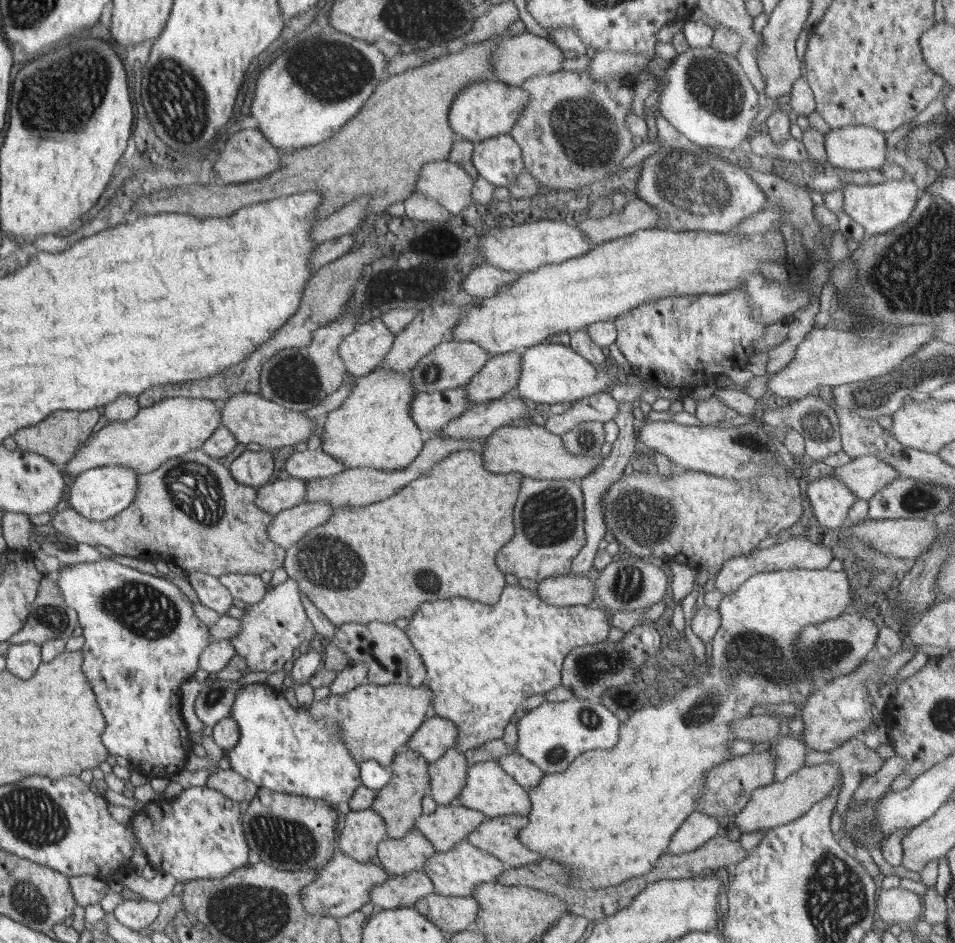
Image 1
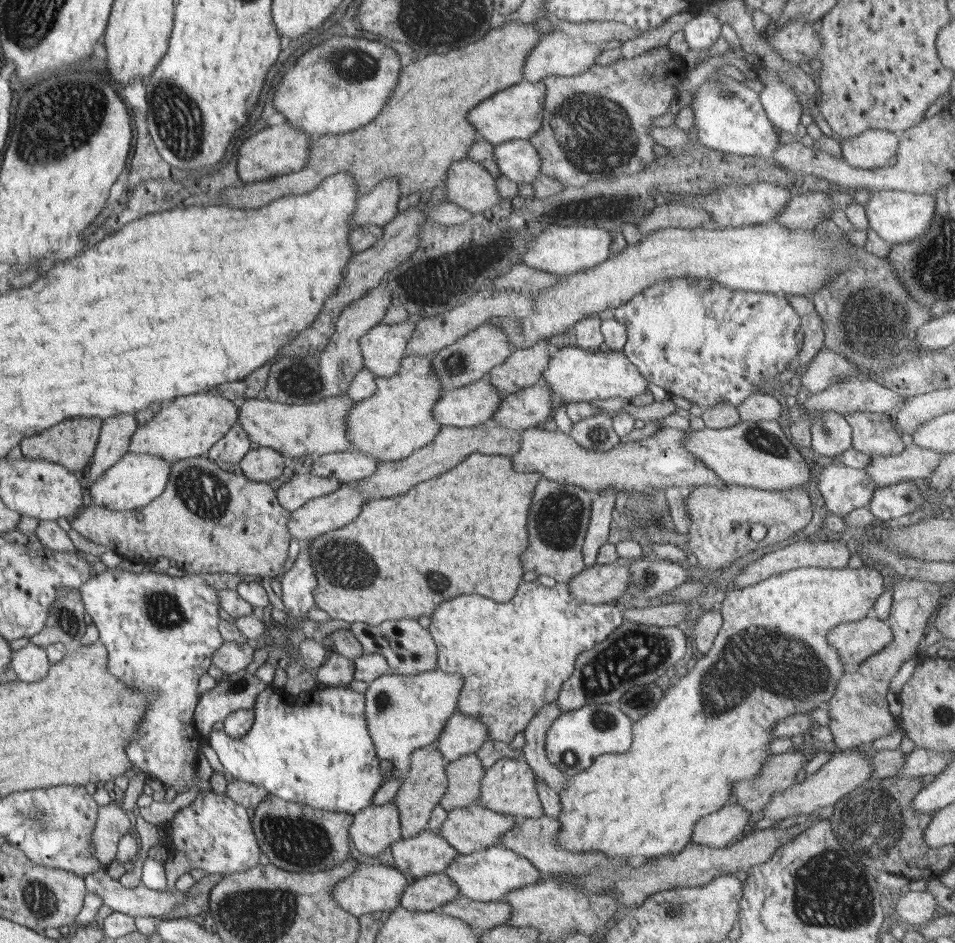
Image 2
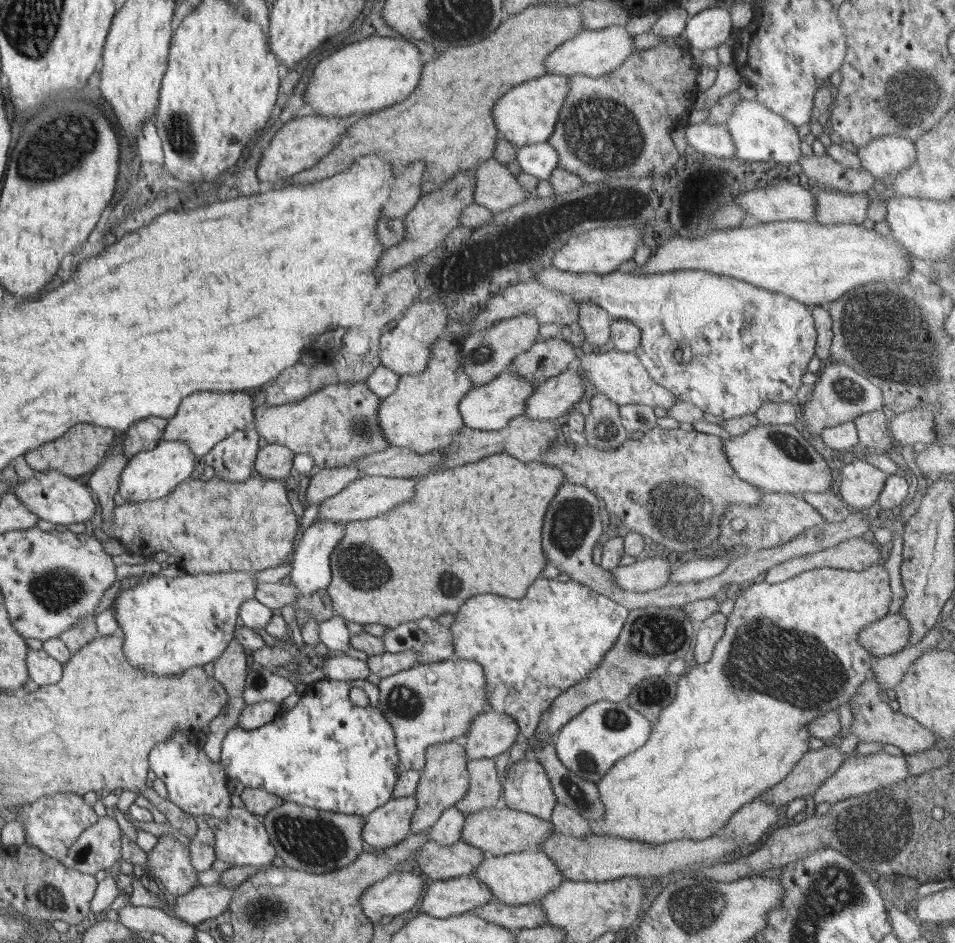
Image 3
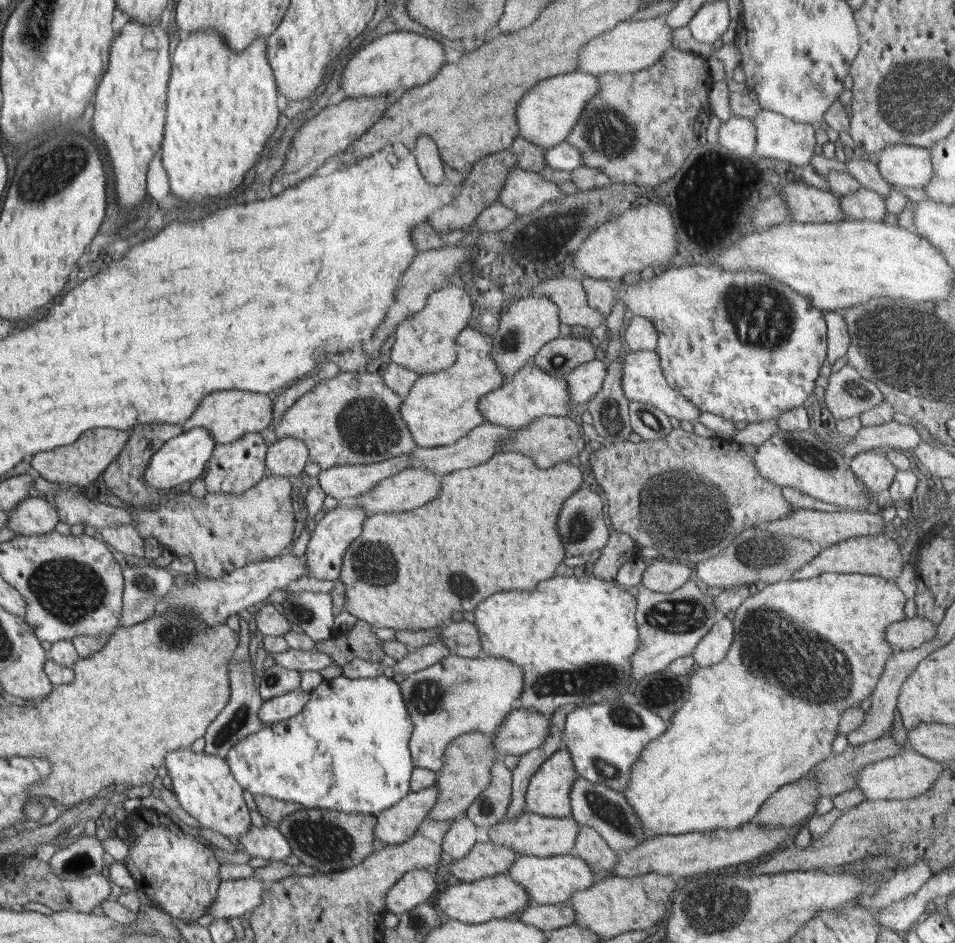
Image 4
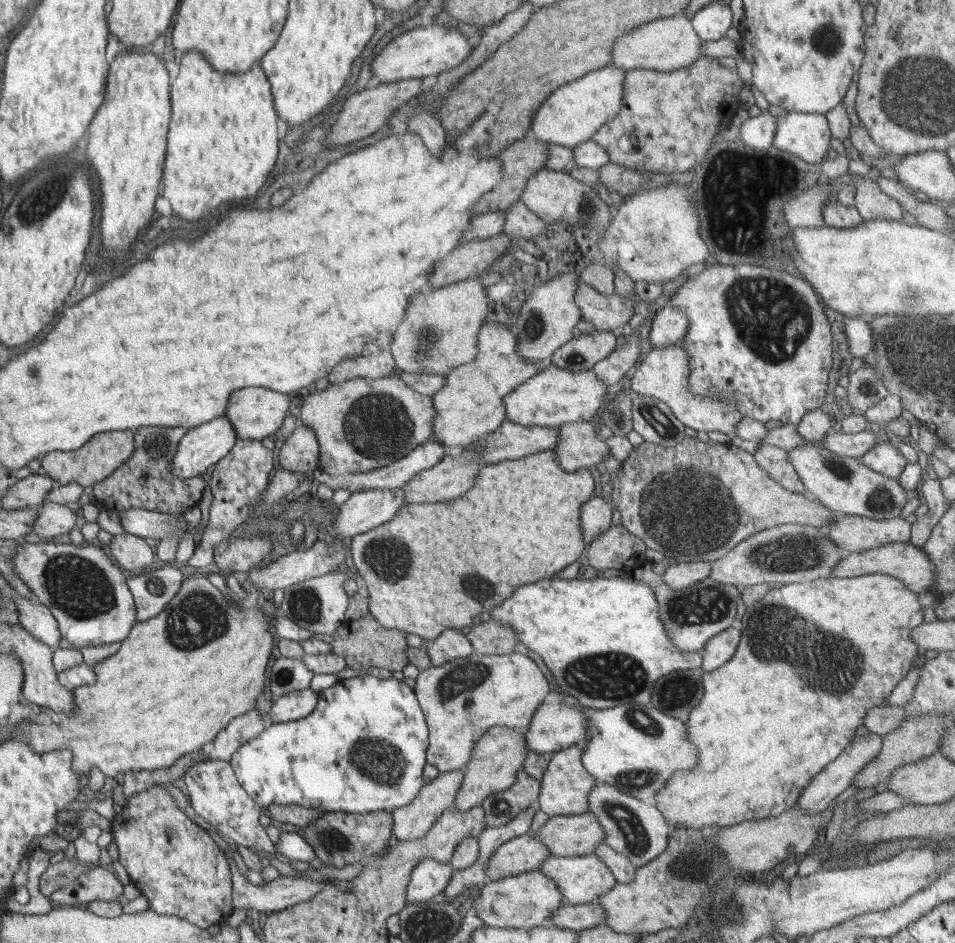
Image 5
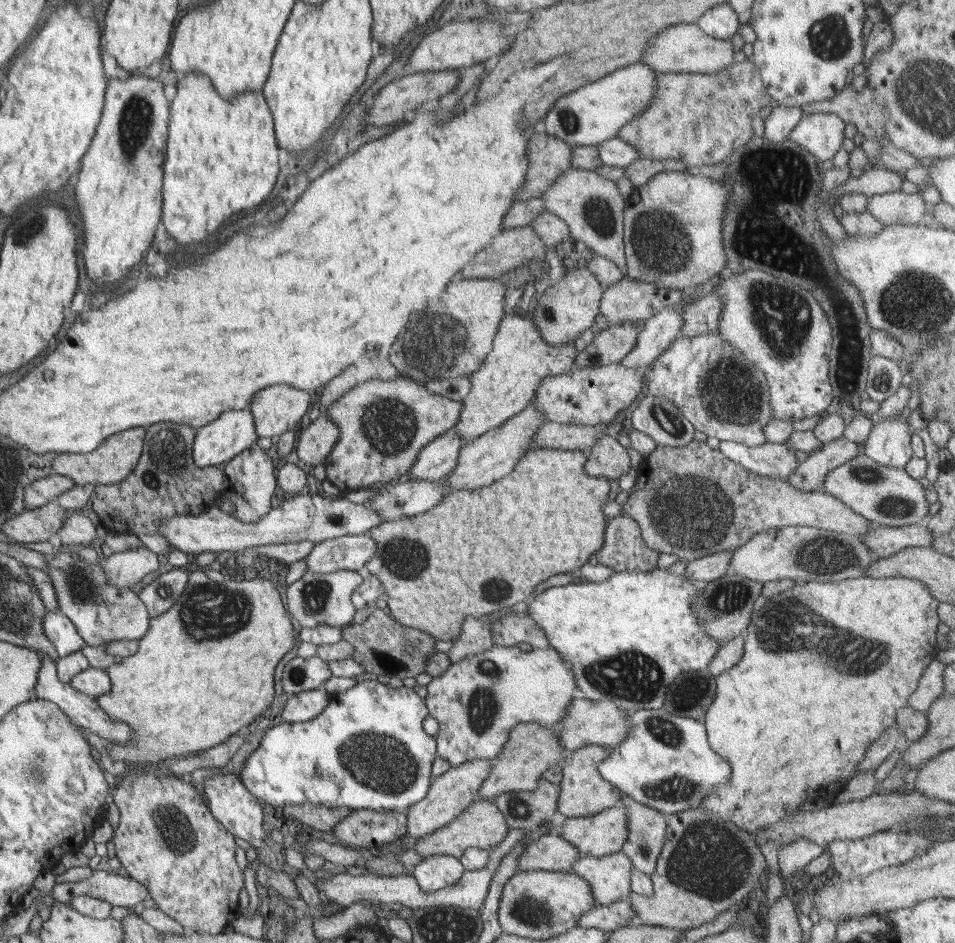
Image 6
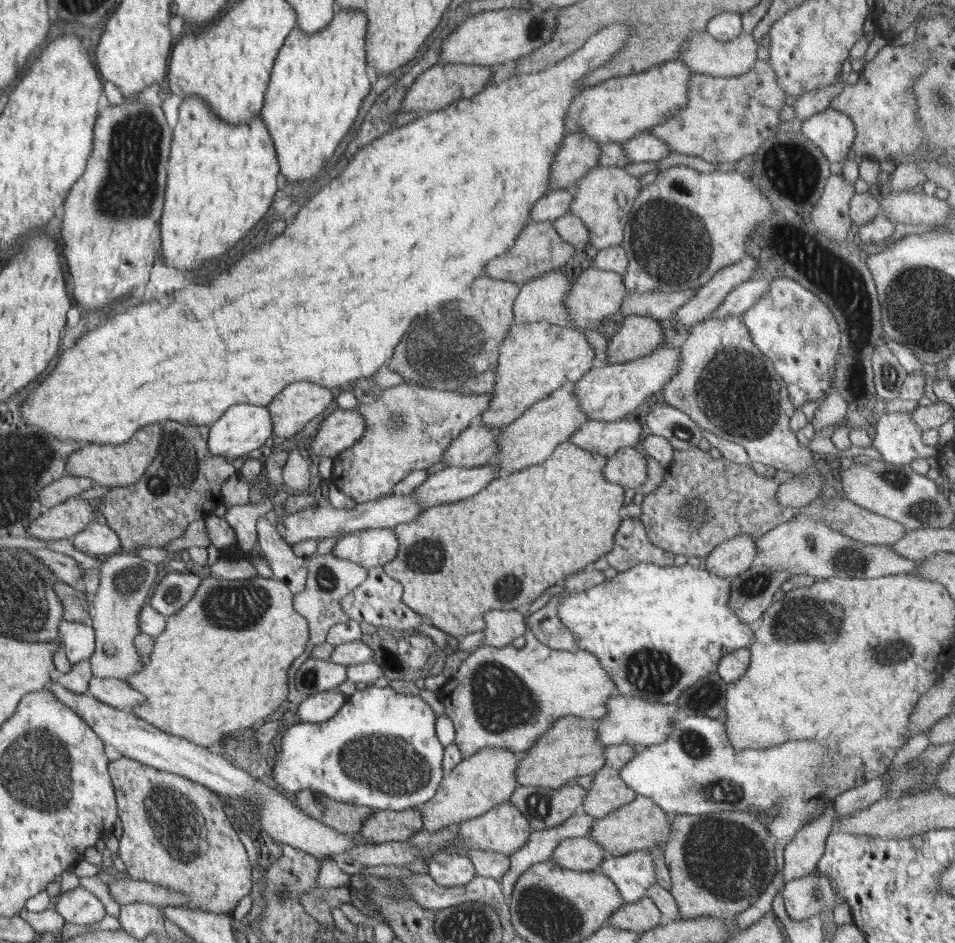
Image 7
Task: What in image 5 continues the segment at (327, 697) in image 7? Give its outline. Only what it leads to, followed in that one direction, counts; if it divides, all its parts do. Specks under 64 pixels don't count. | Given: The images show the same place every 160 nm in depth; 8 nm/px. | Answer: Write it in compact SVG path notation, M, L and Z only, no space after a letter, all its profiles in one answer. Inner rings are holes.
M310 688L290 692L274 700L268 716L273 723L285 723L308 717L320 702L320 695Z

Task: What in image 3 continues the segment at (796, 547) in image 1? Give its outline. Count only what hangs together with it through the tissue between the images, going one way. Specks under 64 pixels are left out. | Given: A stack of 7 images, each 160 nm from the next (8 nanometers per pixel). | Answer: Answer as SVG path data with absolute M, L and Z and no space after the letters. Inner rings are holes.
M855 537L822 551L792 558L774 565L766 573L766 584L777 584L794 578L806 571L829 567L850 571L866 570L882 559L880 544Z

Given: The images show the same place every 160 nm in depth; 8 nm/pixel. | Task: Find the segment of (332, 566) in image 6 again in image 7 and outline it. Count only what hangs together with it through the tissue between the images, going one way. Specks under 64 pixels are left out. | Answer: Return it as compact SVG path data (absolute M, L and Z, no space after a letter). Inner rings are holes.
M364 529L342 537L330 553L370 570L396 559L399 546L399 538L392 529Z

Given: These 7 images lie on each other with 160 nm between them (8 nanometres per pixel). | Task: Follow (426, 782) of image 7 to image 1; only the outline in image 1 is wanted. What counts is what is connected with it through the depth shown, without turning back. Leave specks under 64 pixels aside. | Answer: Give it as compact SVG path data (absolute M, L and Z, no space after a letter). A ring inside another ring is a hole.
M264 682L244 685L236 695L230 717L237 720L241 728L241 738L234 748L223 751L223 756L226 756L234 772L257 784L258 788L264 787L274 792L328 800L337 807L343 808L362 785L361 765L347 749L345 745L347 742L339 738L339 732L343 732L342 729L339 730L339 722L335 720L327 723L322 718L317 721L307 714L305 708L296 710L294 706L290 706L280 691L270 685Z

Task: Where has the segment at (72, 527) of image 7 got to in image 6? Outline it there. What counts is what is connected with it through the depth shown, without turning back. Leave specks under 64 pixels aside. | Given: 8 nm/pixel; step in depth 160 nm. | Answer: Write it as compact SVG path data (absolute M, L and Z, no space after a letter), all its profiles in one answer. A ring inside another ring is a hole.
M48 503L35 509L25 509L2 525L3 533L14 541L46 542L57 534L69 517L69 509L60 503Z

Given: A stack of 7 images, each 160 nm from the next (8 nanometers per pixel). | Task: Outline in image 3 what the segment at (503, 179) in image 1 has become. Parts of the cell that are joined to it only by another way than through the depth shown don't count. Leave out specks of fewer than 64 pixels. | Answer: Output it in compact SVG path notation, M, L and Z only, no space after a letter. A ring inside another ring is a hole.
M547 142L517 148L518 164L524 173L546 180L552 171L559 166L558 152Z

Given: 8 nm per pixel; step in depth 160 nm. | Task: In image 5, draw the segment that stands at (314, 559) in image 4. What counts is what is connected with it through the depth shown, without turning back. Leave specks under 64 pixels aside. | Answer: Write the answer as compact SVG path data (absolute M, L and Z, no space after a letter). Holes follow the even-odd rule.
M402 489L356 491L341 506L338 506L339 512L336 513L333 522L336 538L350 539L385 522L390 522L403 507L409 507L409 505L408 502L405 504L405 492Z

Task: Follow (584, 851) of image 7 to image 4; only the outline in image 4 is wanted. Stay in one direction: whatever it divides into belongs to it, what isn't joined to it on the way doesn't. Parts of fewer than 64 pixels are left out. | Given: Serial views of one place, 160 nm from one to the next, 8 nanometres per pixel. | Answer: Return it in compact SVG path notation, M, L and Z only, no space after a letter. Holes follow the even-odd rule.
M480 842L474 845L464 858L453 860L450 872L464 882L474 882L481 878L506 874L515 863L518 854L513 853L508 846L496 845L493 842Z

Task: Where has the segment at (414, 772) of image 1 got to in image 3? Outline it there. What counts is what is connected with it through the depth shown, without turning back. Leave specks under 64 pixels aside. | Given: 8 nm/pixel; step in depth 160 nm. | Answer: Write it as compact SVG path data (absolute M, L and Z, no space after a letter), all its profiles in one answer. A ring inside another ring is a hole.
M460 740L447 743L437 743L427 748L427 766L421 771L421 777L414 796L417 798L418 809L411 821L411 833L429 831L431 826L440 818L446 809L454 807L467 795L471 786L467 750Z

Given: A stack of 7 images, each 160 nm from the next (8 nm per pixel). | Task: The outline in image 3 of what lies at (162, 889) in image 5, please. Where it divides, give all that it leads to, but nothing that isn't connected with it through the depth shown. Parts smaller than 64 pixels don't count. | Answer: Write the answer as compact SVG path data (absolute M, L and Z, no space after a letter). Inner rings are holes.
M164 833L153 847L138 872L147 873L174 896L182 896L201 884L200 872L190 861L189 846Z

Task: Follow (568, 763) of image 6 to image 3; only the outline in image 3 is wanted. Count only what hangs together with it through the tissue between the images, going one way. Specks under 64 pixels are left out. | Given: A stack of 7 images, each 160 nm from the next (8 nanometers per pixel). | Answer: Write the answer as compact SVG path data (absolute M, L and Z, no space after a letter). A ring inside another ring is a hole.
M529 757L514 763L508 771L501 792L501 806L551 820L557 798L546 769Z

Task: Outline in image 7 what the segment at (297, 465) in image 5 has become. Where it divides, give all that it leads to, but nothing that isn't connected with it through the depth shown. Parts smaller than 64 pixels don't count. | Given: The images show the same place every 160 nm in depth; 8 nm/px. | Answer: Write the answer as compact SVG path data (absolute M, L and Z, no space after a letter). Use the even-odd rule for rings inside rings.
M335 407L329 415L325 416L325 419L313 434L312 450L318 456L335 458L339 452L350 448L363 438L366 427L366 419L359 413L356 407L351 410Z

